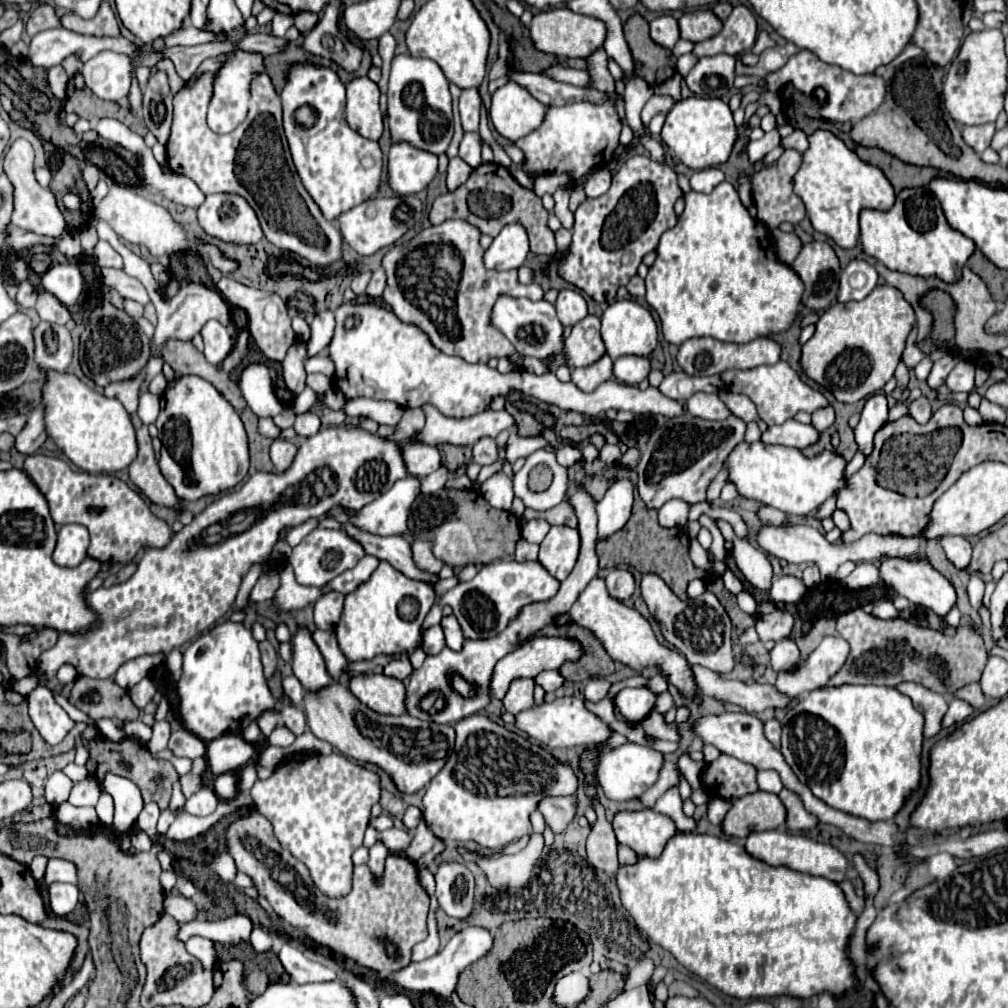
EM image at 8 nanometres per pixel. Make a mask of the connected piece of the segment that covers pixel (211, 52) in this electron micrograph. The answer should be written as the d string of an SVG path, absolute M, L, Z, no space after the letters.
M205 43L205 45L195 45L195 47L181 47L181 45L167 47L167 45L163 45L159 49L159 53L169 57L175 63L175 69L181 75L181 79L189 79L205 59L215 57L221 51L231 51L231 49L233 49L231 43Z

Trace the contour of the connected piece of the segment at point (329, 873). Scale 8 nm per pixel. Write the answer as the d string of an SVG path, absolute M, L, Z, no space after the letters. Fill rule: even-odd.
M341 753L331 755L305 755L301 759L285 759L267 779L257 779L251 787L251 797L255 801L255 809L265 815L275 831L277 841L285 847L293 857L307 865L315 887L329 895L329 899L337 899L351 891L353 881L353 861L351 855L355 849L363 845L363 835L369 825L371 807L379 803L381 797L381 777L367 767L357 765L349 757Z

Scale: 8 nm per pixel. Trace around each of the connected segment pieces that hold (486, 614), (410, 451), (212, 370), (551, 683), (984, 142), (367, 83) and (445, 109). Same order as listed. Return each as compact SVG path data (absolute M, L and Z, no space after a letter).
M493 561L485 565L471 581L457 583L441 599L453 609L453 615L461 623L465 639L489 639L501 633L507 623L533 601L547 601L559 589L559 581L545 571L539 561L517 563L517 561Z
M407 437L407 439L399 441L399 447L401 447L401 455L403 455L409 475L427 477L441 463L441 455L439 455L437 447L433 447L433 445L427 445L427 443L411 445L411 437Z
M169 339L163 347L163 359L169 363L177 375L199 375L213 383L219 393L225 395L225 399L239 411L245 407L245 399L241 399L241 391L237 391L237 385L229 379L227 373L223 373L219 367L211 365L203 353L199 353L191 341L177 341Z
M541 671L537 677L535 677L535 683L541 685L545 691L555 691L563 685L563 677L559 671Z
M993 123L979 125L979 127L963 127L963 139L965 139L977 153L983 153L983 151L989 147L993 133L995 133L995 125L993 125Z
M357 77L347 85L347 123L367 139L379 141L383 133L383 115L379 109L381 91L369 77Z
M409 53L393 57L389 89L387 89L387 121L389 121L391 141L393 143L407 141L407 143L413 143L413 147L417 147L421 151L429 151L433 155L445 153L451 143L453 129L447 129L447 133L439 141L425 141L419 131L419 121L427 113L427 109L441 111L447 115L447 119L453 119L449 81L445 79L441 67L437 63L433 63L431 59L413 59Z

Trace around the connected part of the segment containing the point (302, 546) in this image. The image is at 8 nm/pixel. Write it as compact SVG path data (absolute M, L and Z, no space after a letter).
M313 529L297 547L293 547L293 553L289 557L289 563L295 571L295 579L301 585L325 585L327 581L335 579L343 571L351 569L357 565L357 561L365 557L363 547L347 537L343 531L333 531L333 529Z

